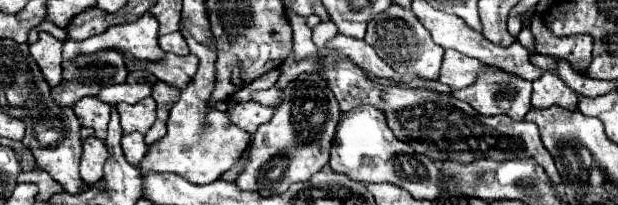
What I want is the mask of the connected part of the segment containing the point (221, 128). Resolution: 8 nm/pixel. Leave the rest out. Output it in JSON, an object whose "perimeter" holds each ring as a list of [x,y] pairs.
{"perimeter":[[[181,29],[181,33],[185,35],[191,53],[199,57],[199,69],[195,79],[181,91],[181,99],[173,105],[167,119],[165,137],[149,147],[149,155],[141,159],[139,169],[157,173],[177,173],[183,179],[189,179],[191,183],[207,185],[217,181],[227,169],[231,169],[239,161],[251,135],[231,125],[229,117],[223,111],[209,107],[209,95],[213,93],[215,83],[215,49],[199,45],[185,29]]]}

